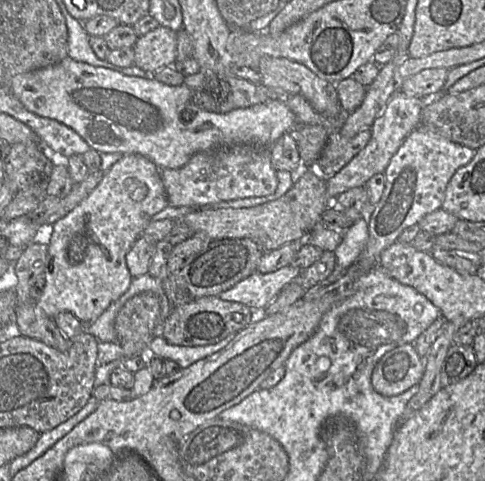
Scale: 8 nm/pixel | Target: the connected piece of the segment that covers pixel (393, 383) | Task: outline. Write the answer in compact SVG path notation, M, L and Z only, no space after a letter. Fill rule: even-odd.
M405 344L392 349L380 358L372 371L371 384L375 391L383 396L396 396L418 385L424 370L425 361L418 355L414 344Z

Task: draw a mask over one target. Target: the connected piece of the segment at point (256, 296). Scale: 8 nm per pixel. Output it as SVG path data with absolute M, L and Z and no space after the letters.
M289 265L269 273L255 271L218 296L222 300L243 303L260 312L301 272L302 269L299 267Z

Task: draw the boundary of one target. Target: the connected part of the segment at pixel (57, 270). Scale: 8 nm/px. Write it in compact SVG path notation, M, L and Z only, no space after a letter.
M124 154L79 205L52 225L44 272L46 284L37 301L39 307L52 319L60 312L71 312L84 325L95 322L129 289L133 277L126 264L126 255L143 235L152 217L168 205L161 169L141 154Z

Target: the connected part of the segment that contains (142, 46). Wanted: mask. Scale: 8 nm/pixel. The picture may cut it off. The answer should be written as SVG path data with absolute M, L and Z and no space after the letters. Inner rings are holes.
M159 26L140 36L133 49L134 65L148 73L154 73L177 61L177 32Z

